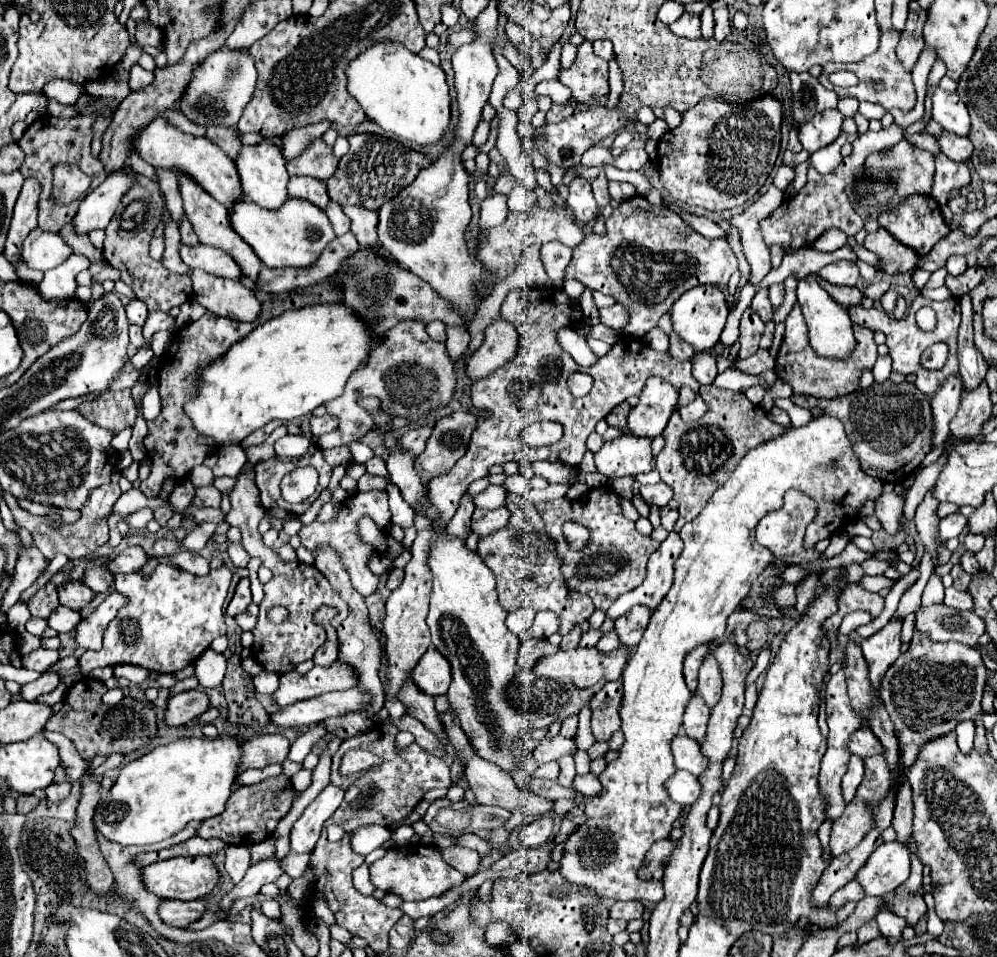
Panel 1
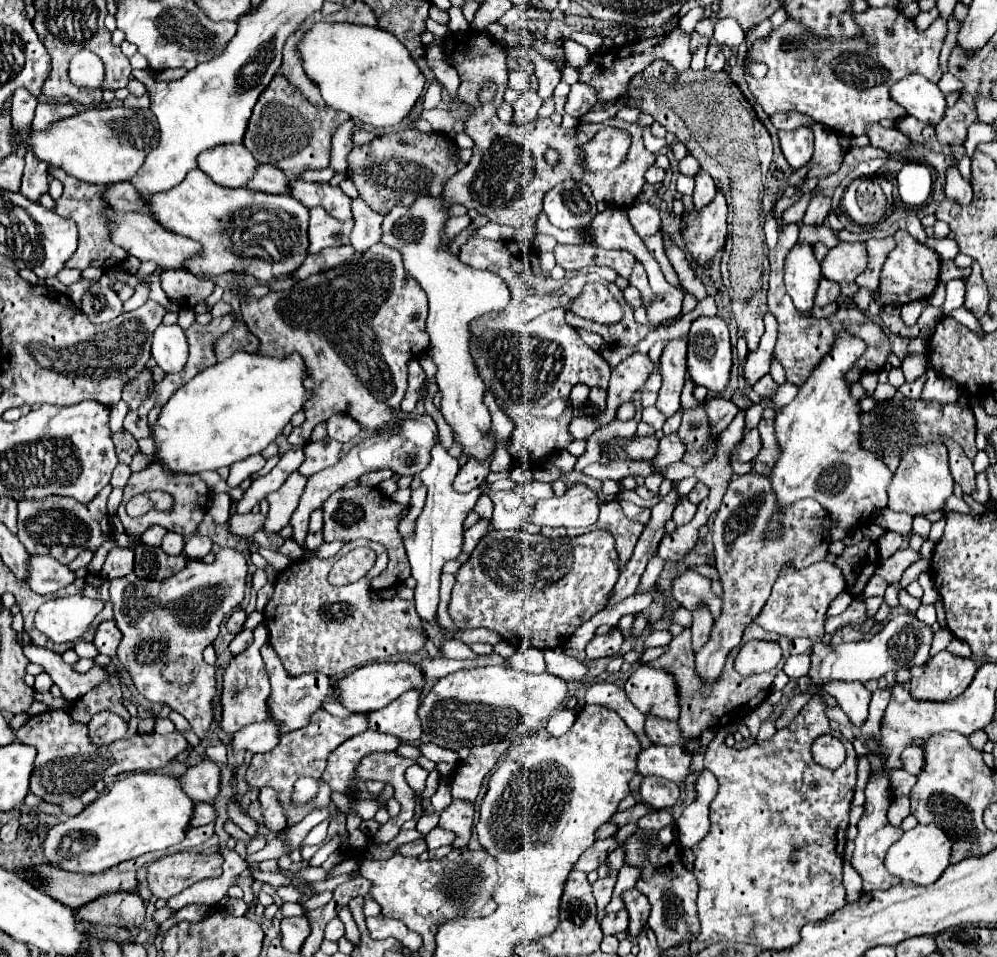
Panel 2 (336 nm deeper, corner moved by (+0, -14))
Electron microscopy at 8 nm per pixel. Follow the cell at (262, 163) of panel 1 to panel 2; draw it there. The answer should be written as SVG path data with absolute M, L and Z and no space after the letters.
M225 143L213 147L211 151L203 151L203 155L197 159L197 167L207 173L217 185L245 187L255 173L257 161L241 143Z

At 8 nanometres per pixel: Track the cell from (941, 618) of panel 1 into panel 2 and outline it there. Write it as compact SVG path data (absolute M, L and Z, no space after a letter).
M905 613L893 617L881 633L877 633L873 639L863 639L855 643L843 643L843 645L825 645L817 642L811 647L811 667L809 667L809 679L811 683L823 687L829 681L871 681L883 677L887 671L899 671L899 669L911 669L915 665L923 665L929 657L931 647L931 627L923 625L917 617Z

